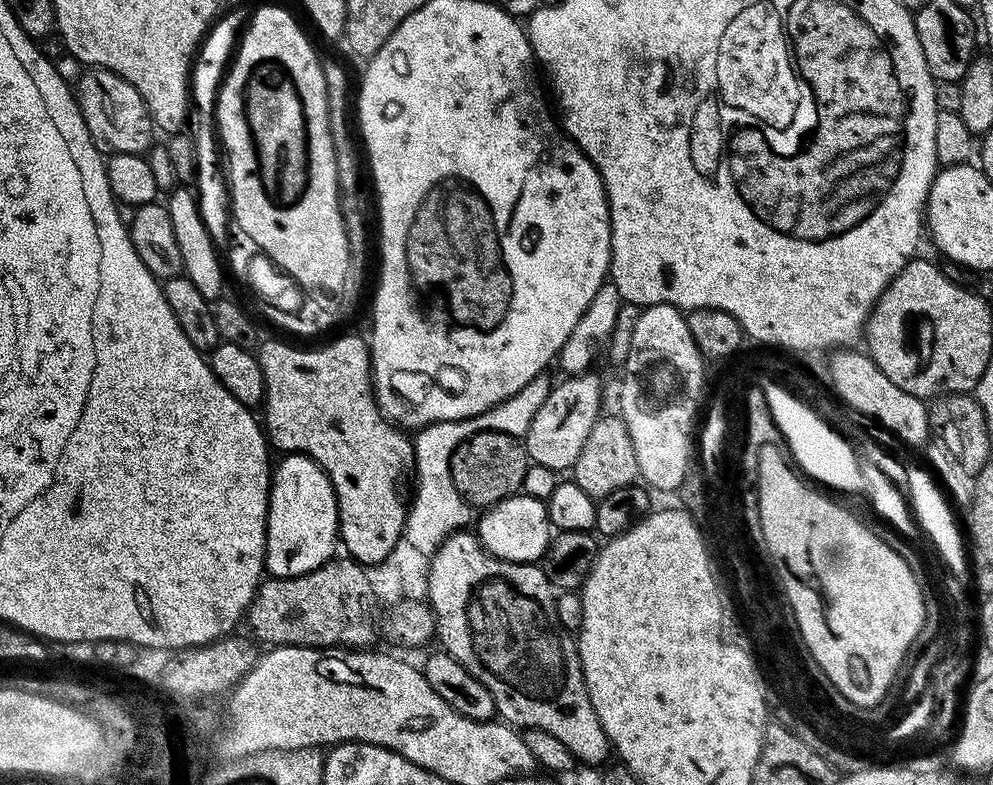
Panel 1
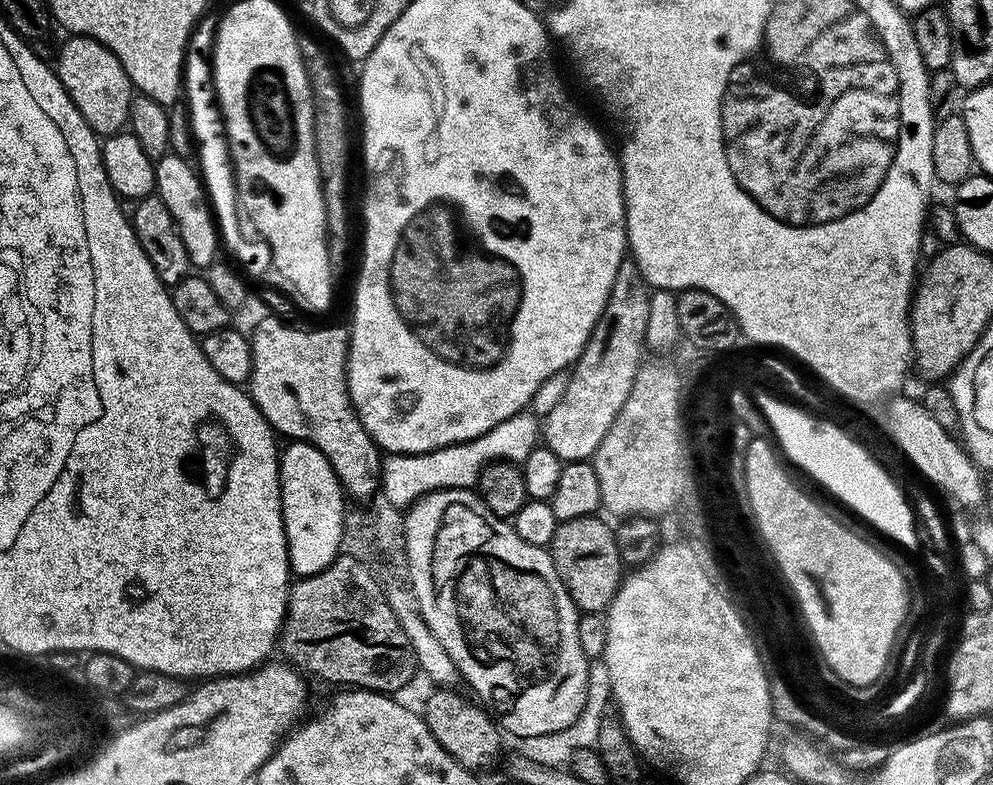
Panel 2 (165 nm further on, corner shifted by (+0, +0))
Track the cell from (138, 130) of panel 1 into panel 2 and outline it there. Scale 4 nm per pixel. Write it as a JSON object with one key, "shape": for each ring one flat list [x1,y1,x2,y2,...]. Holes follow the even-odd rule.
{"shape":[[72,36,57,51,57,62,57,76,92,132,97,137,107,138,123,131,127,125,134,89,117,56,88,36]]}

